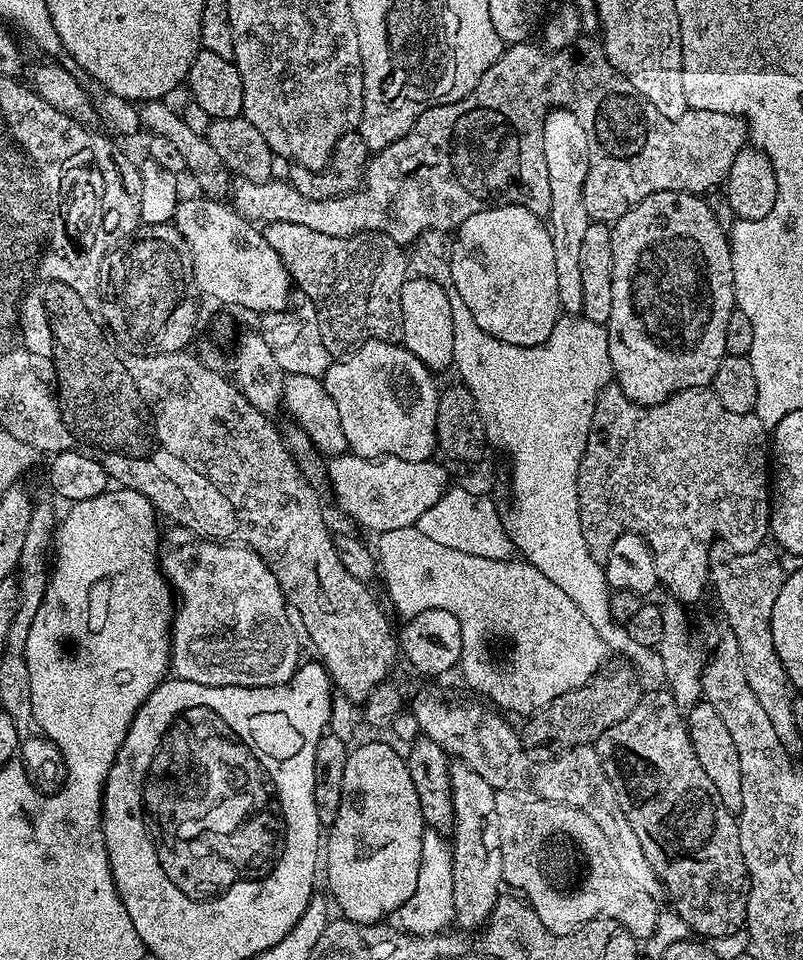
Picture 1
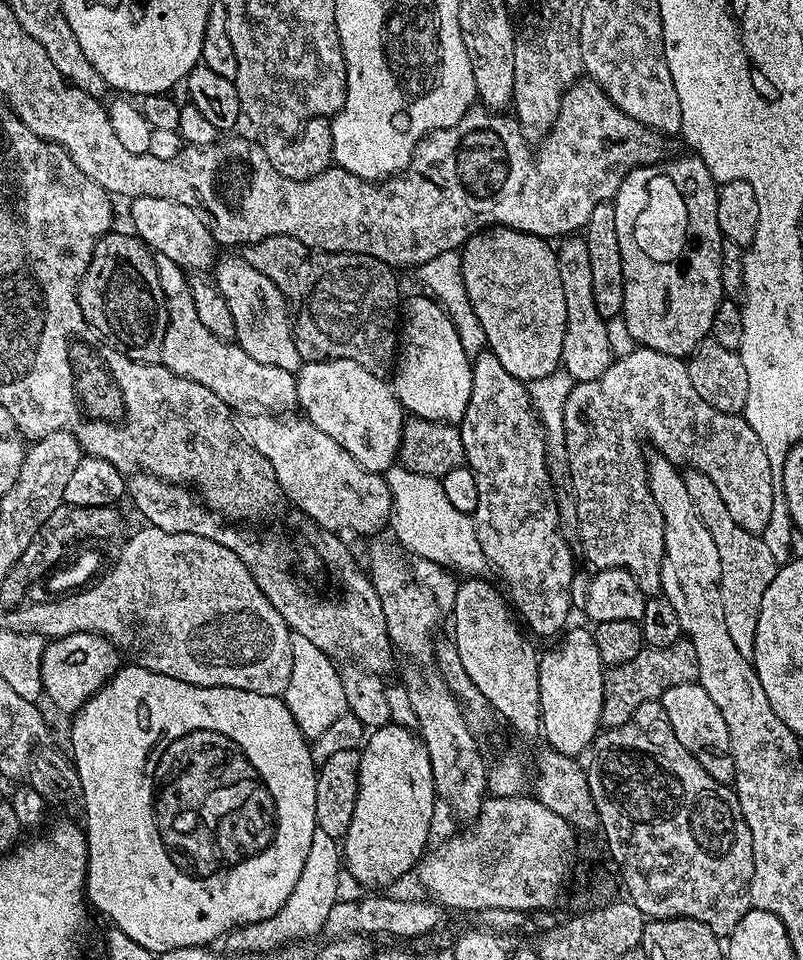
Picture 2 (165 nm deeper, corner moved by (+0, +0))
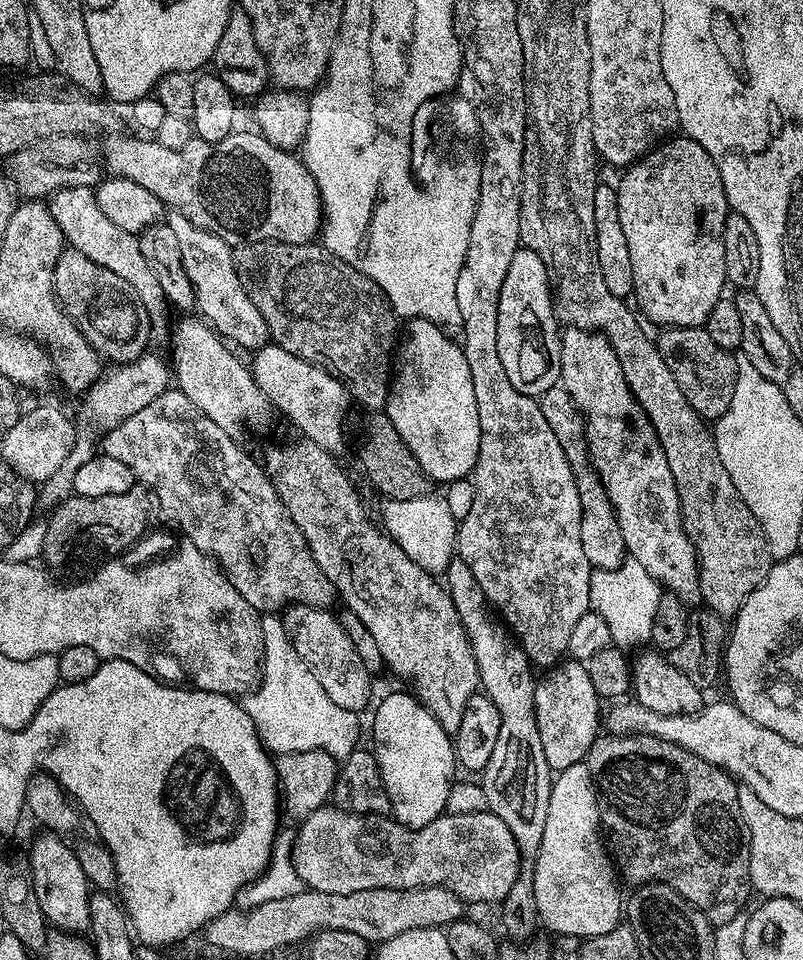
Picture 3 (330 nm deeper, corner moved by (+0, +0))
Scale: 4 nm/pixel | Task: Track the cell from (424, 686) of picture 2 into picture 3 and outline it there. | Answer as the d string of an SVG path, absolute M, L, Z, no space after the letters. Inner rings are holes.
M295 439L289 444L276 444L264 452L262 467L268 473L278 498L286 506L294 526L302 530L310 546L310 554L314 554L314 562L318 562L318 570L322 570L322 574L326 574L336 587L343 607L354 610L354 614L362 618L366 630L370 630L378 650L382 650L387 669L409 680L416 699L430 710L430 714L434 714L434 718L438 718L448 733L455 734L462 722L466 702L480 688L480 675L478 662L474 662L474 650L466 638L466 630L460 625L458 612L454 610L452 595L441 581L439 584L430 573L423 572L420 569L423 567L411 560L395 540L372 525L351 478L340 469L336 461L339 459L333 453L322 450L322 446L309 440Z

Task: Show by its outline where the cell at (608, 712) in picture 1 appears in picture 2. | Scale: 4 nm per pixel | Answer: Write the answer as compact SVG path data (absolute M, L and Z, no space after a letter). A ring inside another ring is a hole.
M681 638L676 640L668 648L643 647L641 652L628 662L622 662L616 667L609 667L604 677L604 709L602 724L605 729L617 728L622 726L642 706L651 700L659 700L660 695L670 686L675 684L690 684L698 677L698 657L694 654L694 646L687 640Z

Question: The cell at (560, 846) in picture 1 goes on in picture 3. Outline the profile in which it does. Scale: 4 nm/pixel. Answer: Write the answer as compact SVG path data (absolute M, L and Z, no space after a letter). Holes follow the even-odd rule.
M325 806L297 828L292 865L305 889L322 894L438 886L454 890L466 902L499 902L510 894L522 863L514 834L487 810L445 814L421 828L407 828L391 815L363 816Z

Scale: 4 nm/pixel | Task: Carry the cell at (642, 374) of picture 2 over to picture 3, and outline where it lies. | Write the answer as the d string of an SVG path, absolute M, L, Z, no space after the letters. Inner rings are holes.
M563 386L546 390L539 397L539 402L546 422L550 422L550 430L554 430L554 438L558 438L558 446L562 446L566 454L566 462L570 462L570 470L578 486L578 498L582 502L582 550L593 569L616 568L626 559L624 539L622 530L618 528L616 511L610 506L604 484L592 465L592 459L588 457L588 445L584 443L584 418Z

